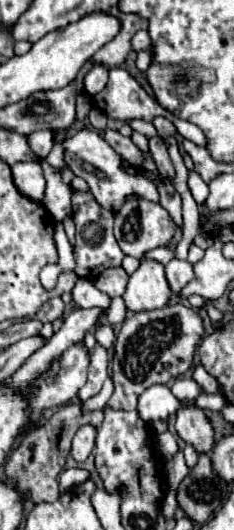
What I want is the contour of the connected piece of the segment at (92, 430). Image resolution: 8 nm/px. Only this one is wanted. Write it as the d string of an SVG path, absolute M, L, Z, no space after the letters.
M92 425L78 427L78 431L72 439L72 457L76 461L84 461L94 449L94 439L96 439L96 427L92 427Z

